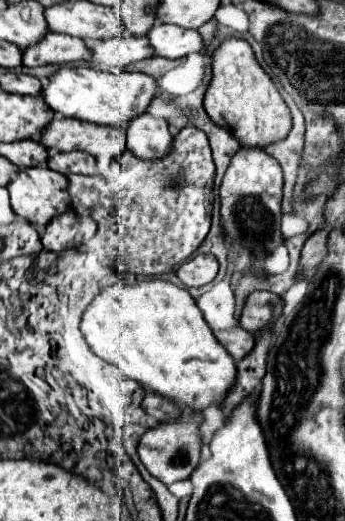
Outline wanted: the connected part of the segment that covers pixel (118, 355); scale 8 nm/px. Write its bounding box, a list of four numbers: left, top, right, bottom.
[81,279,237,413]

